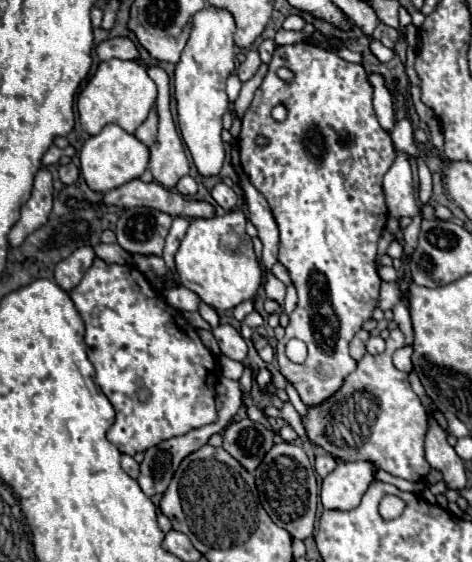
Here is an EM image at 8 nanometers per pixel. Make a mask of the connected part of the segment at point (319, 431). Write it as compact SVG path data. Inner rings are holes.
M398 328L390 330L386 350L376 356L366 354L358 362L358 368L344 380L344 386L322 406L308 408L308 416L302 418L302 422L308 438L322 450L346 462L372 462L376 468L382 468L392 476L418 482L426 480L430 472L430 464L424 456L428 412L410 388L408 374L392 364L392 354L404 344L404 334Z

